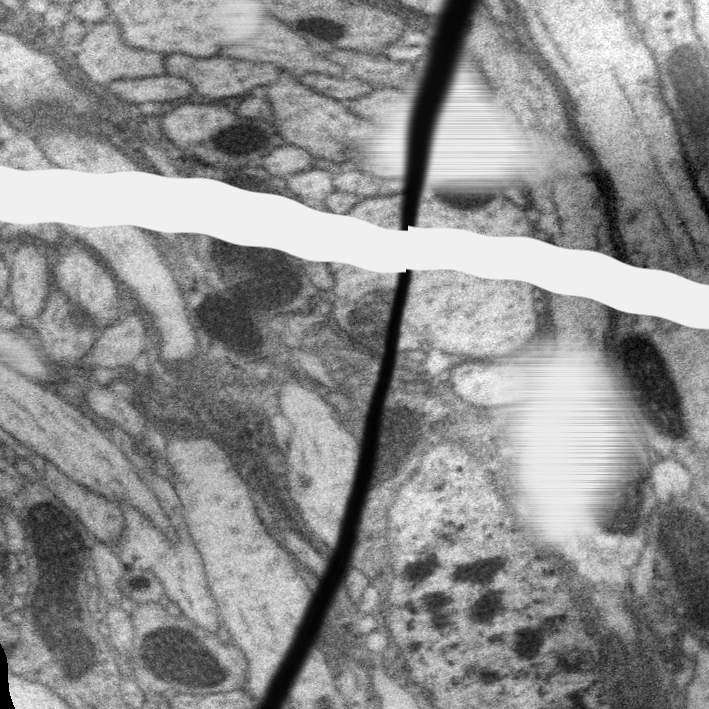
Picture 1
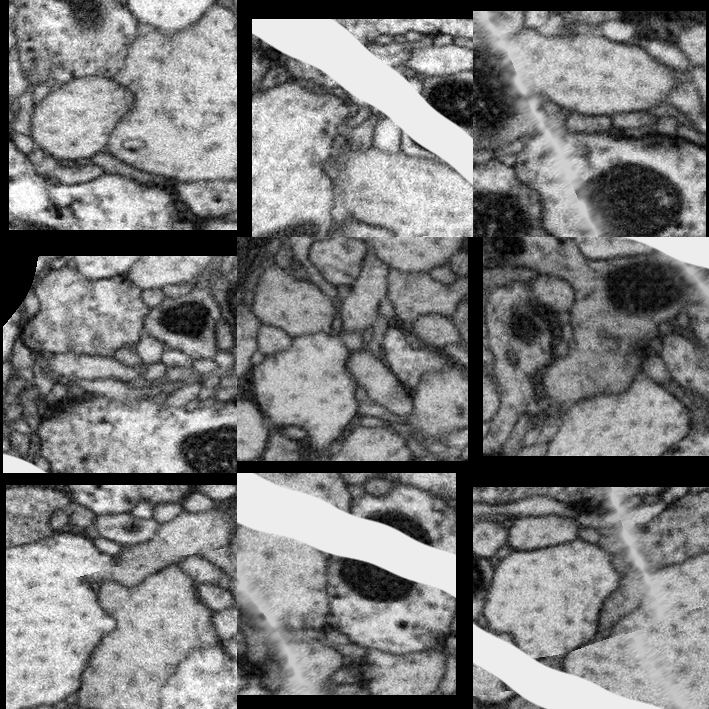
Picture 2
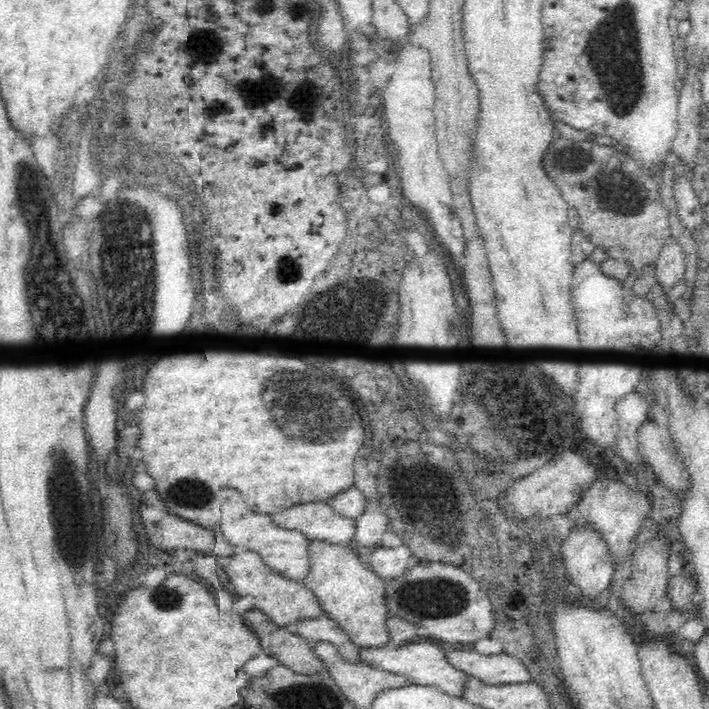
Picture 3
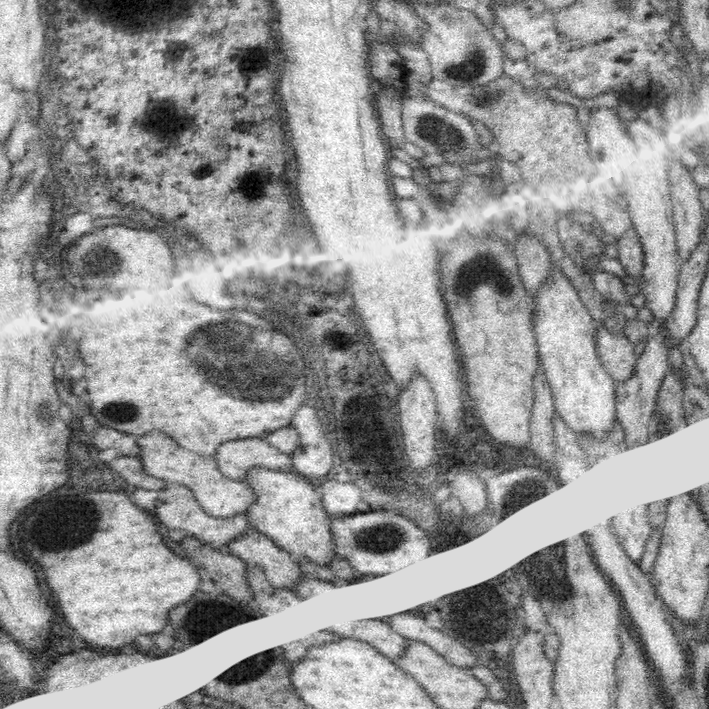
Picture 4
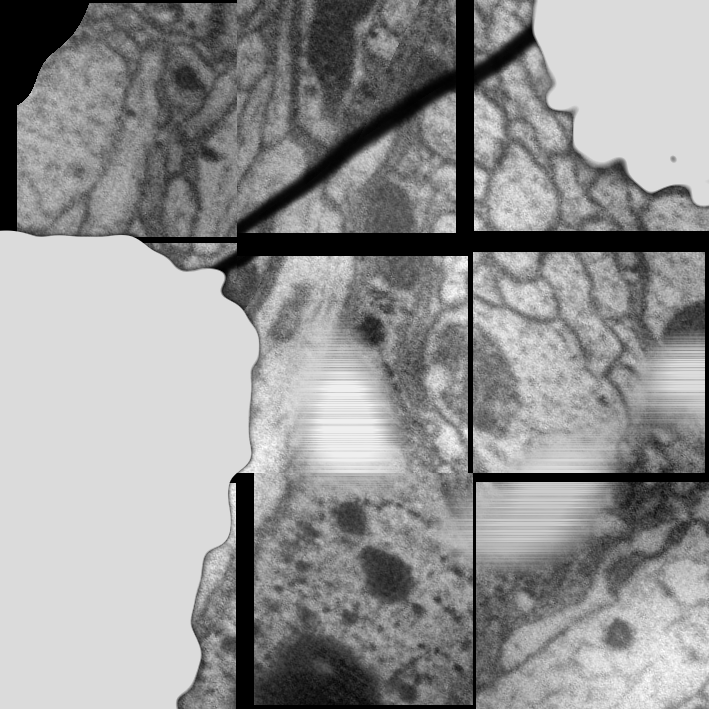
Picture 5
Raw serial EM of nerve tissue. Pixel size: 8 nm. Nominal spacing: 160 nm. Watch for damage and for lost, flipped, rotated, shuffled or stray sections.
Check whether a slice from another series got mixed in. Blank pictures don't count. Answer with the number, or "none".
2

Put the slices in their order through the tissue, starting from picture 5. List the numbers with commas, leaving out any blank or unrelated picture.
5, 4, 3, 1

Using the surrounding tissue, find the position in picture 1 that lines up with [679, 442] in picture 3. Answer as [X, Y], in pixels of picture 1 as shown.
[34, 385]

